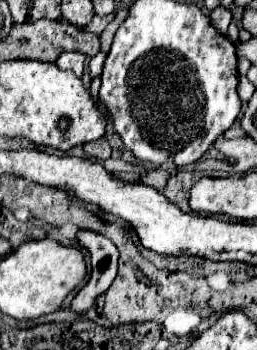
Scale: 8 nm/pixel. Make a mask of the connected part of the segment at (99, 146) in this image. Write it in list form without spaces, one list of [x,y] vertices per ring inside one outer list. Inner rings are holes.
[[[94,140],[94,142],[88,142],[82,146],[86,156],[88,158],[96,158],[96,160],[108,160],[110,158],[110,146],[106,140]]]

